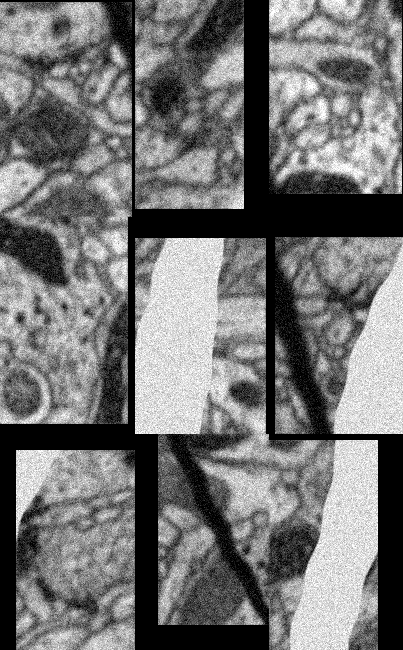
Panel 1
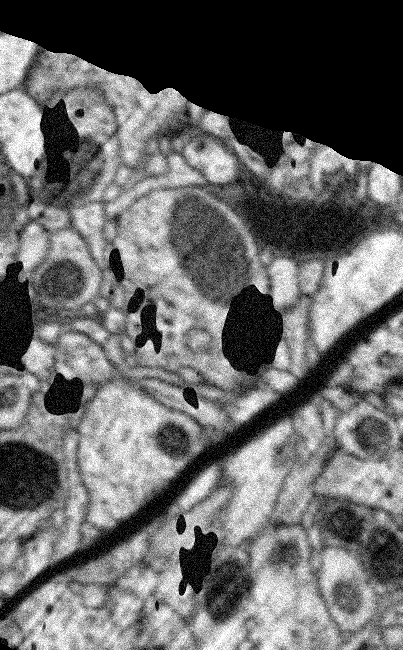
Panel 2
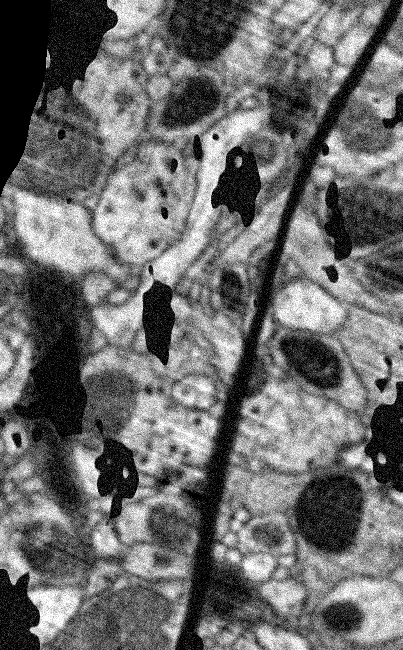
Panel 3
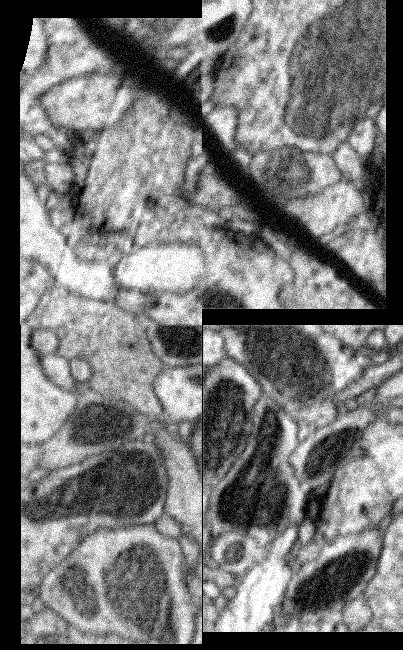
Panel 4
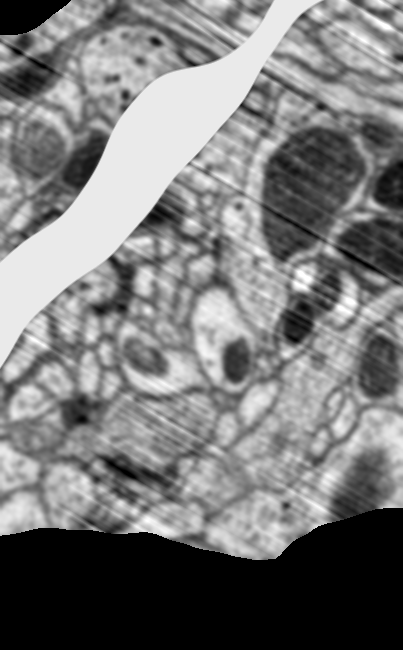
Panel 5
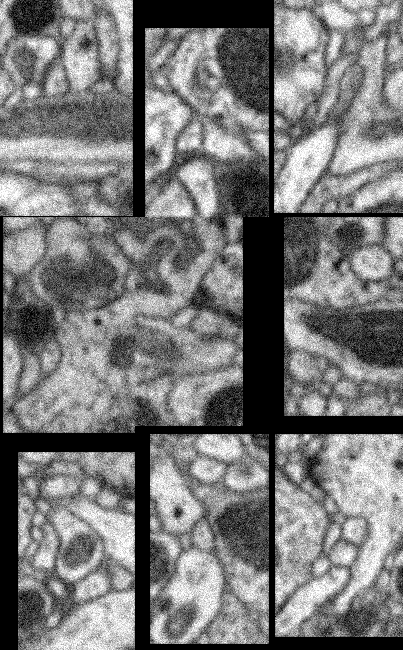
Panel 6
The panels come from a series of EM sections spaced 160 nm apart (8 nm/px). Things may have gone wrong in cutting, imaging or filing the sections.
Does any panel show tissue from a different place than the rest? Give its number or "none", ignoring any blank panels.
none

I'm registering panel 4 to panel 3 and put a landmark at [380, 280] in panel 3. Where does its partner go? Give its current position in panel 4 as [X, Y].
[103, 422]

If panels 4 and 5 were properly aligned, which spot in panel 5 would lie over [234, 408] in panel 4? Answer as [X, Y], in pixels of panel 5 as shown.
[353, 234]

